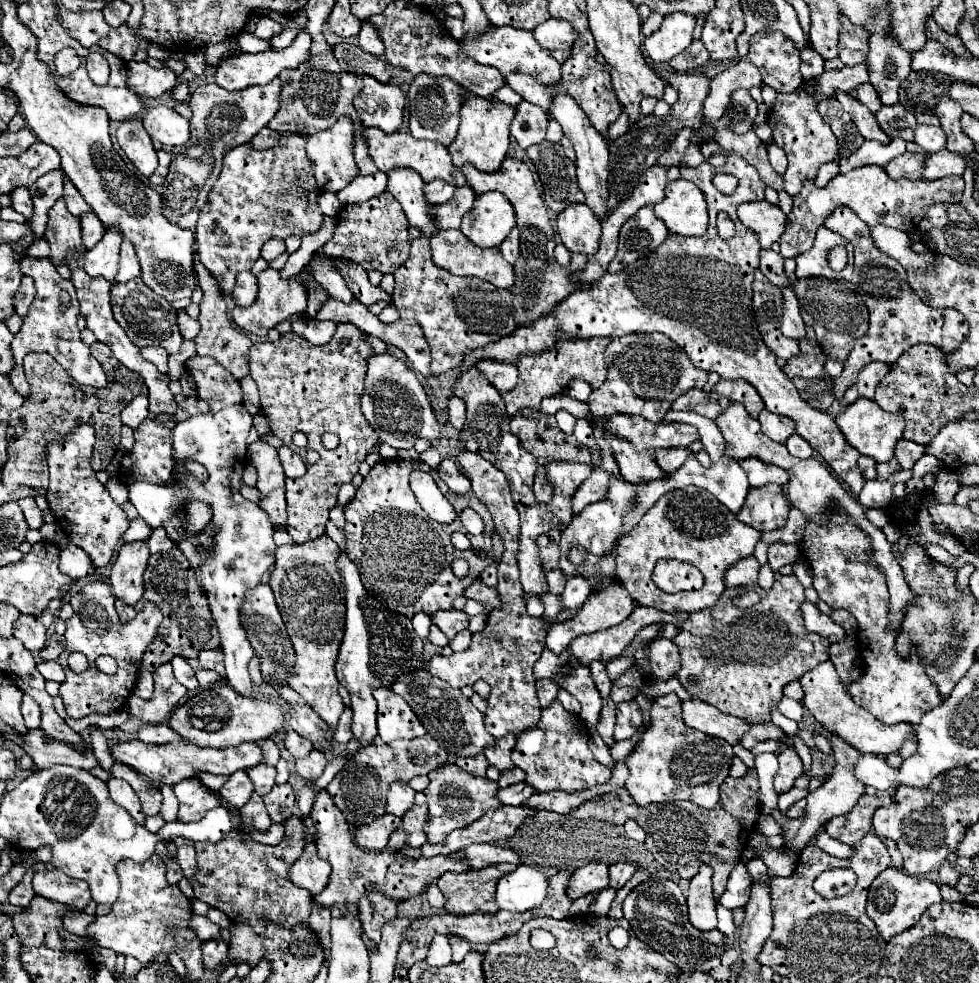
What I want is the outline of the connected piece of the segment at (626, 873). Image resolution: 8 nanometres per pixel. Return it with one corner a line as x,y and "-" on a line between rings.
619,862
619,864
613,864
611,868
609,868
609,876
611,876
611,886
609,888
613,888
613,890
619,890
619,888
623,888
625,884
627,884
627,880
633,876
633,872
637,870
637,866
633,864
625,864
625,862

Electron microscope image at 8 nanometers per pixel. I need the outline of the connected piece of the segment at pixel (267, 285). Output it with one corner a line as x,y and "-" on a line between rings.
271,268
263,270
257,276
257,280
259,280
257,300
249,308
239,308
239,306
233,308
231,318
233,318
233,322
241,330
245,330
249,334
255,334
255,336
267,336
267,332
271,328
275,328
279,322
291,318
293,314
301,314
305,310
305,306
307,306
307,290
299,284
299,280
295,280
295,278
283,280
279,276
279,272
277,270
271,270

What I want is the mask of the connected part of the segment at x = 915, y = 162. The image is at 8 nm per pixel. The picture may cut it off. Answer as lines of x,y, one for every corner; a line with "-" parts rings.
901,154
895,160
891,160
883,170
895,180
907,178
907,180
919,180
921,172
925,166
925,156
923,154

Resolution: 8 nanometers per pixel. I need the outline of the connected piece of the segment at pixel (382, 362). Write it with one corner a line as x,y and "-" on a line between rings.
389,352
371,356
365,374
365,388
359,404
363,416
377,430
381,442
393,446
395,450
413,448
417,438
427,438
427,440
441,438
439,422
429,406
429,398
421,382
417,380
415,372

